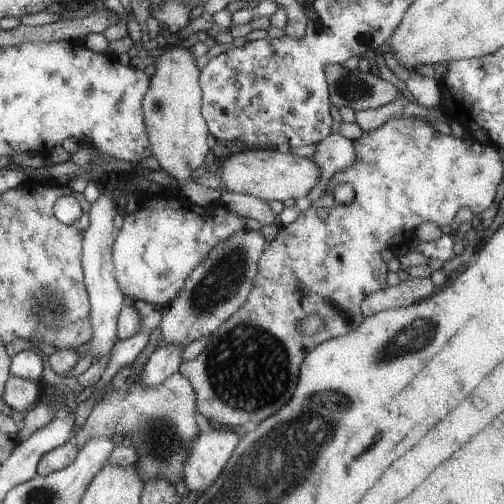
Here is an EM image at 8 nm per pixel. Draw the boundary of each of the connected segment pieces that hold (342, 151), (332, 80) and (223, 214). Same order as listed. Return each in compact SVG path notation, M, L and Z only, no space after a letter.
M330 133L312 146L315 146L315 152L309 159L316 163L321 173L307 196L296 200L295 204L300 210L307 209L312 201L322 197L333 174L350 166L356 154L352 141L338 133Z
M332 63L324 65L324 72L331 104L338 108L348 107L354 112L377 109L394 102L399 95L397 89L374 70L365 73Z
M148 198L142 206L138 206L139 209L136 212L132 212L131 214L124 214L123 225L116 235L114 244L113 244L113 263L115 266L115 277L119 282L120 290L123 292L124 296L128 296L131 298L133 302L142 302L146 301L151 305L155 305L156 307L162 307L163 309L168 306L173 298L176 298L176 295L182 290L183 284L185 283L186 277L202 262L202 259L209 253L209 250L216 246L222 239L229 237L231 234L238 232L239 230L246 229L244 225L244 220L241 216L238 216L236 213L233 213L231 210L228 210L226 207L220 208L220 204L218 204L218 208L202 208L202 206L190 204L190 208L178 207L176 212L172 212L170 208L154 208L154 200L152 200L152 208L150 208L150 200L152 198Z

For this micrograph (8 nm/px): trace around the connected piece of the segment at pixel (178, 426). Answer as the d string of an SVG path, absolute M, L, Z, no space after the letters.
M131 365L121 366L111 380L111 391L95 404L73 440L81 448L94 437L119 441L128 438L136 449L134 465L144 485L150 479L165 479L177 485L182 481L192 441L200 434L196 425L196 401L192 383L179 372L172 373L158 386L146 386L140 380L132 382Z

